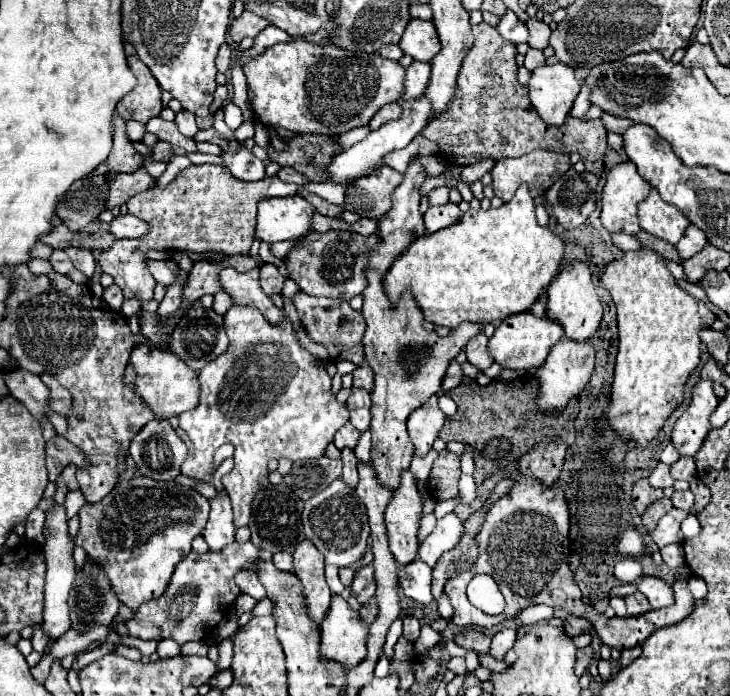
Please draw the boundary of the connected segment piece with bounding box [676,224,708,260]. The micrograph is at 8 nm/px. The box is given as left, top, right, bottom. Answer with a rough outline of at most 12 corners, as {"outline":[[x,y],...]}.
{"outline":[[694,224],[676,244],[682,260],[700,252],[708,238]]}

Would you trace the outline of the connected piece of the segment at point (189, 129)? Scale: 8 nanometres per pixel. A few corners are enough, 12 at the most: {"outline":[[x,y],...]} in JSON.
{"outline":[[184,108],[176,114],[184,136],[194,138],[198,132],[194,116]]}

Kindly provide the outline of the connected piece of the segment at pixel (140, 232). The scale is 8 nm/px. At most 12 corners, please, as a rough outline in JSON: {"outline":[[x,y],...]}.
{"outline":[[116,216],[110,232],[116,238],[142,238],[148,232],[144,220]]}

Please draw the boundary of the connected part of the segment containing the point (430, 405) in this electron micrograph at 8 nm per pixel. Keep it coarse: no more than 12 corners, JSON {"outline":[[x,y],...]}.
{"outline":[[438,396],[414,410],[408,434],[426,456],[446,422]]}

